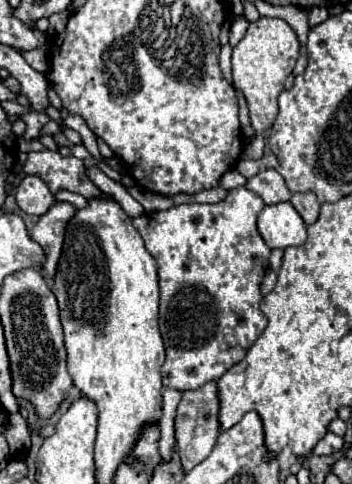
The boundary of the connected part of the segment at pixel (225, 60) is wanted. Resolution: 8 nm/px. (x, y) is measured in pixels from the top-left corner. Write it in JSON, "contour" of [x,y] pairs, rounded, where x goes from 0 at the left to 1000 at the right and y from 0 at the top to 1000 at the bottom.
{"contour":[[[636,93],[636,97],[631,97],[631,114],[625,114],[625,138],[631,138],[636,159],[642,159],[653,171],[659,171],[656,114],[659,97],[653,97],[653,93]]]}

